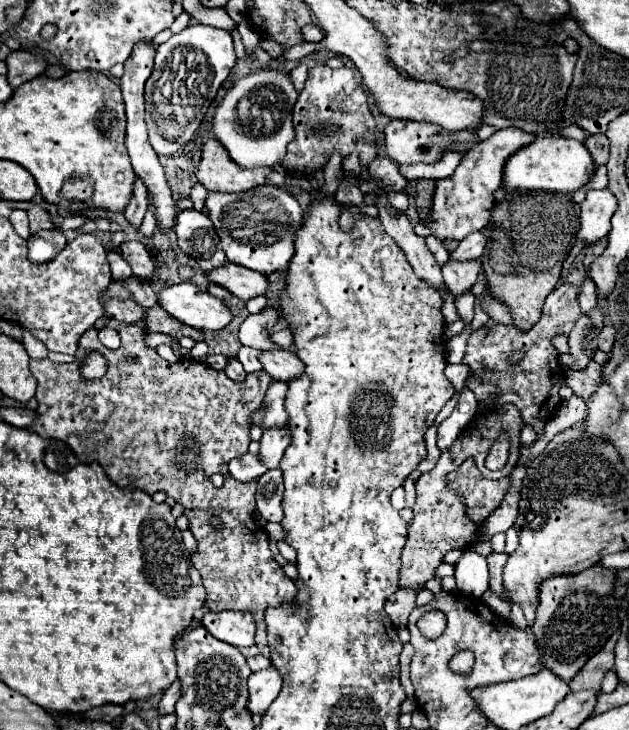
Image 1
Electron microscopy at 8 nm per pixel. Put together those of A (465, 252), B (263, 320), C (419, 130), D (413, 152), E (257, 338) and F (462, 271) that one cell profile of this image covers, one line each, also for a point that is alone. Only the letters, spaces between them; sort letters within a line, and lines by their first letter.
A
B E
C D
F

